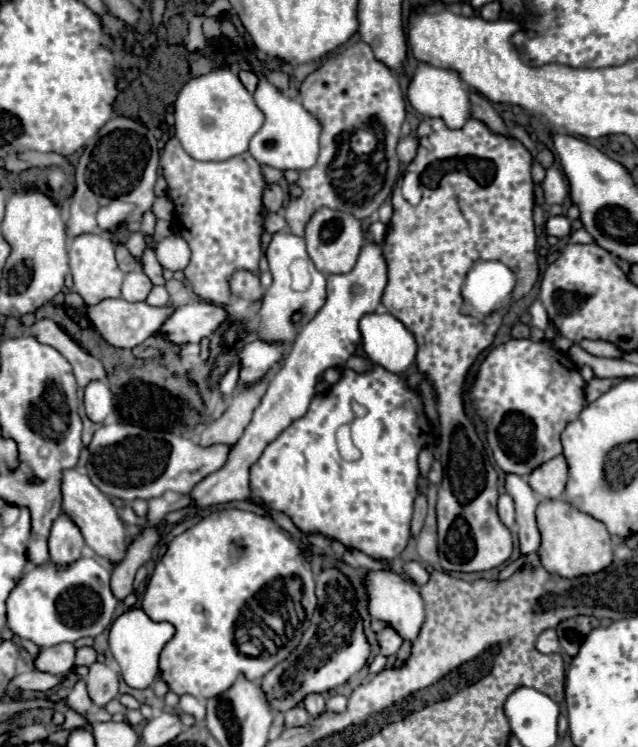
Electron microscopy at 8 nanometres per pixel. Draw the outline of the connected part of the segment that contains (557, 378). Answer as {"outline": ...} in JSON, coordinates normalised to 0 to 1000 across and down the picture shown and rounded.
{"outline":[[[799,454],[796,459],[774,465],[765,473],[765,478],[755,483],[737,529],[749,556],[765,572],[762,585],[781,625],[790,633],[828,639],[834,628],[878,609],[881,606],[878,580],[890,566],[897,566],[909,556],[915,545],[915,518],[918,518],[918,510],[912,507],[897,481],[859,456],[840,459],[834,454]]]}

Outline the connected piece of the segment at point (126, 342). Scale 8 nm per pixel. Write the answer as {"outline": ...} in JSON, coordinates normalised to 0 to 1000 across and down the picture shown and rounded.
{"outline":[[[163,400],[150,408],[135,411],[135,419],[141,424],[141,430],[147,432],[147,438],[154,440],[154,446],[179,465],[194,465],[194,467],[207,467],[213,462],[219,462],[229,451],[248,446],[251,435],[266,424],[266,419],[273,416],[273,411],[260,408],[260,411],[235,411],[229,406],[204,406],[194,400]]]}

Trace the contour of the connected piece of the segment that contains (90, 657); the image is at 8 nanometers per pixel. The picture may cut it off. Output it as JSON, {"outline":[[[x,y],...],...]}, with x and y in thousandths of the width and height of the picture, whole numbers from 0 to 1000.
{"outline":[[[125,866],[122,871],[119,871],[119,890],[135,890],[135,893],[141,893],[144,888],[150,885],[150,871],[144,869],[144,866]]]}

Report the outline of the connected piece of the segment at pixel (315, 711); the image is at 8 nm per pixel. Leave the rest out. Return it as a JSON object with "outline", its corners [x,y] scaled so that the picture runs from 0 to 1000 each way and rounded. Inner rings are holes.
{"outline":[[[486,928],[483,933],[476,933],[476,946],[489,960],[498,960],[508,952],[508,933],[498,928]]]}

